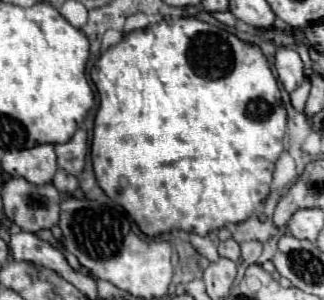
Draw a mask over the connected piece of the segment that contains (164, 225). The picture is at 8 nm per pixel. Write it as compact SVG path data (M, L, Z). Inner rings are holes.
M197 18L161 20L157 24L147 26L145 30L135 30L125 34L119 44L107 48L97 60L91 72L91 80L95 82L95 88L99 92L99 110L95 114L95 128L91 142L91 160L97 182L113 202L125 208L125 212L135 220L135 224L143 234L157 236L169 230L185 230L185 232L195 232L199 236L207 236L211 230L219 230L225 224L245 222L251 216L251 212L261 206L261 202L269 194L275 160L283 152L287 114L281 104L281 92L277 88L277 80L269 70L263 52L257 46L245 44L231 32L205 24Z

